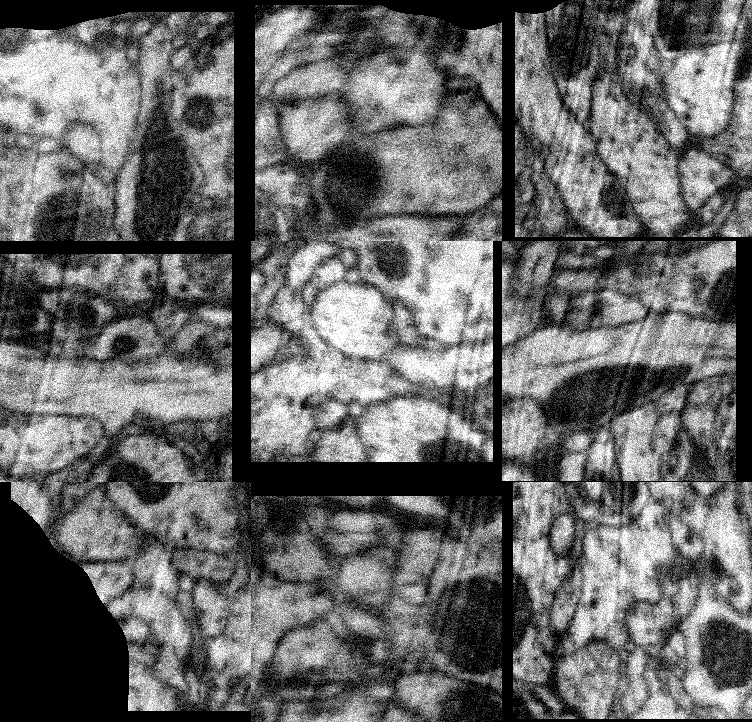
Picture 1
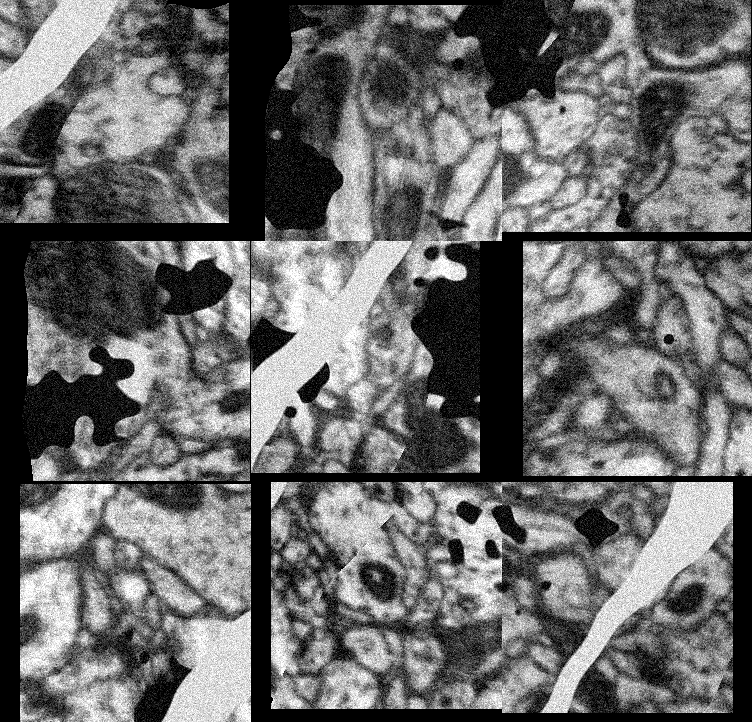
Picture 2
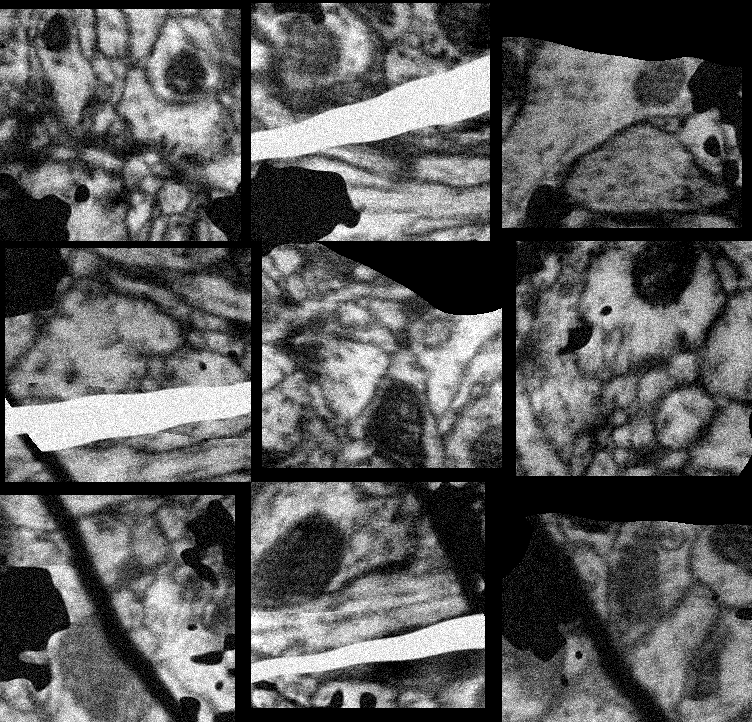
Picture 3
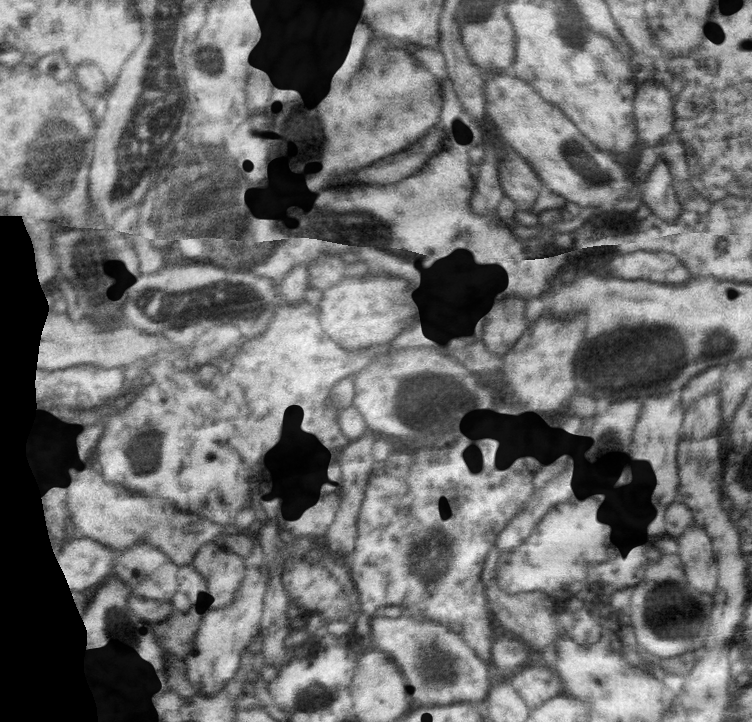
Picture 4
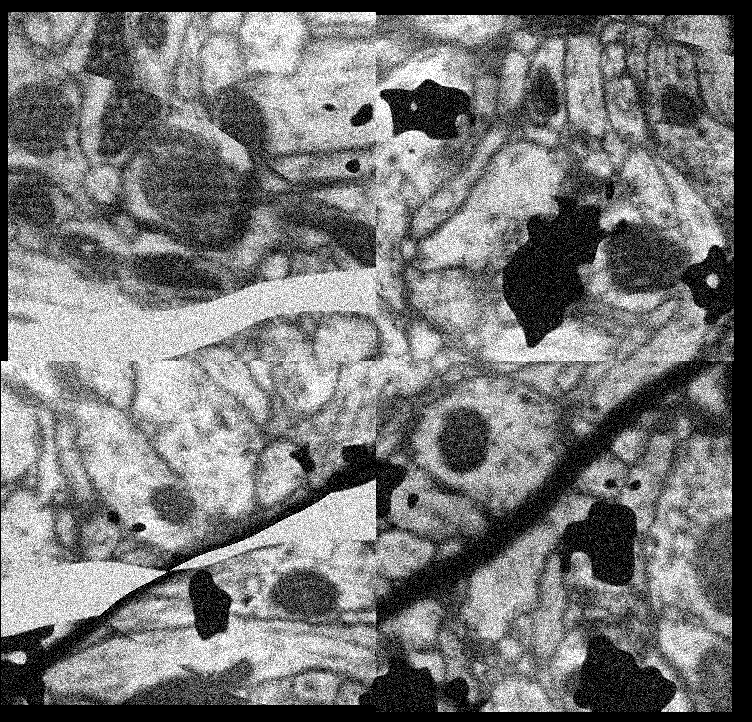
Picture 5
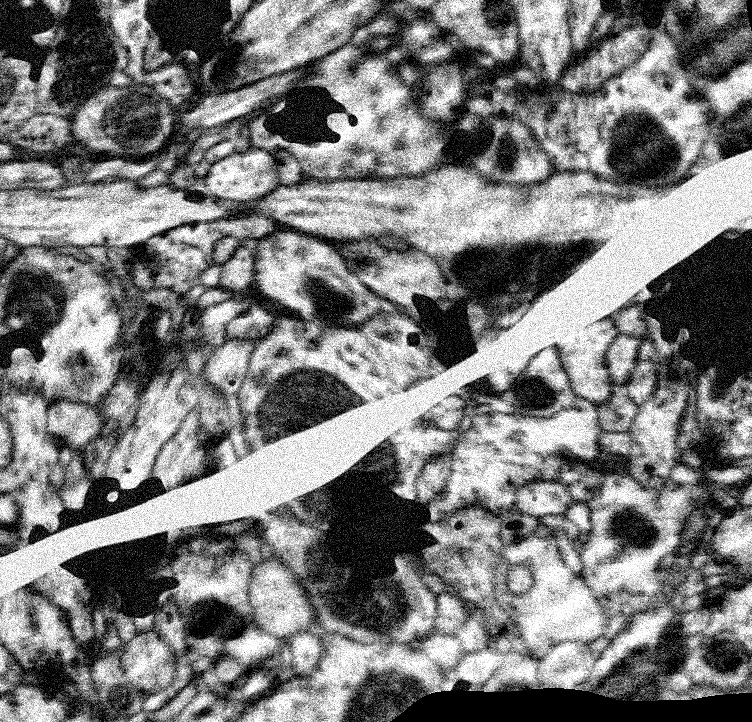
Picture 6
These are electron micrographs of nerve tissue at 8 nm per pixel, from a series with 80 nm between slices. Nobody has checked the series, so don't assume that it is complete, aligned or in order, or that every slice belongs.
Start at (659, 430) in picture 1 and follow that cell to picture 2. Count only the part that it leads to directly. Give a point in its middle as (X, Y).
(449, 141)

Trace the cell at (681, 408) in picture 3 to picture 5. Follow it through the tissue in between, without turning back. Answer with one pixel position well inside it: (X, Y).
(397, 554)

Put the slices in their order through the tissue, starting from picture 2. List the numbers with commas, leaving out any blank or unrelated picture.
2, 4, 5, 1, 6, 3

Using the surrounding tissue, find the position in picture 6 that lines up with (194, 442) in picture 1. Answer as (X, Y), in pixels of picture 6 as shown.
(112, 259)

